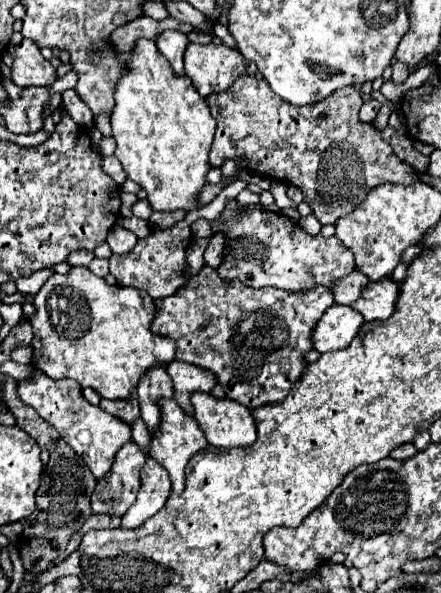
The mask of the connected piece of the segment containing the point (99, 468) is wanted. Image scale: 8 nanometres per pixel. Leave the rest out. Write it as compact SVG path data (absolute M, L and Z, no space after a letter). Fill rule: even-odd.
M37 369L31 381L19 383L19 397L23 403L31 405L47 423L51 423L65 439L65 443L69 443L73 451L87 463L95 479L101 479L111 471L117 451L131 441L131 427L127 423L121 423L121 419L109 415L107 411L101 411L101 407L85 401L79 389L81 387L71 379L53 381Z

